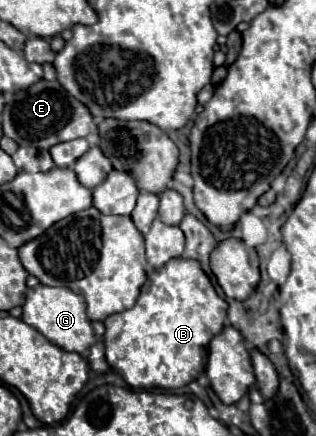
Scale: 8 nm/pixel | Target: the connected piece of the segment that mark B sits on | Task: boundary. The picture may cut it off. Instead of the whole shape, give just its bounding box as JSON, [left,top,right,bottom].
[106,259,228,389]

